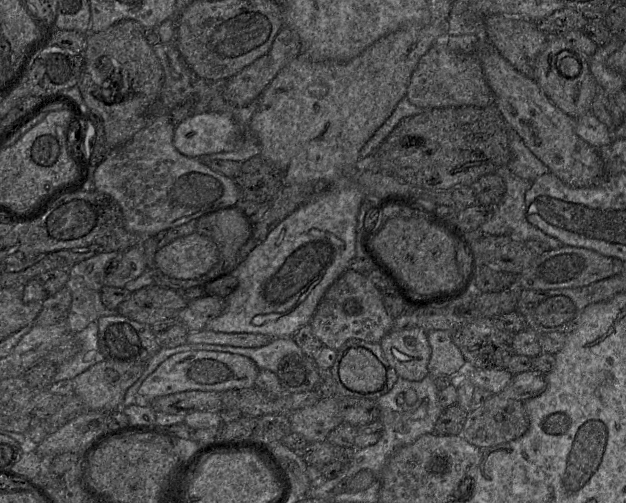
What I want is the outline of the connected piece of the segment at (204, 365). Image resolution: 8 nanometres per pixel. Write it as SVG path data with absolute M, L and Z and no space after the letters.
M205 350L176 353L163 361L143 381L136 394L135 404L138 406L150 406L151 402L158 397L191 390L225 392L230 389L251 388L255 386L258 373L259 368L251 359L237 354Z

